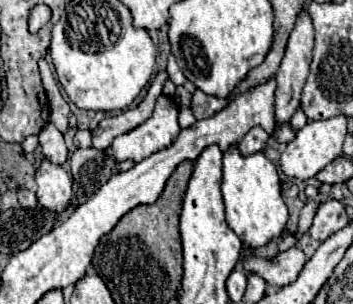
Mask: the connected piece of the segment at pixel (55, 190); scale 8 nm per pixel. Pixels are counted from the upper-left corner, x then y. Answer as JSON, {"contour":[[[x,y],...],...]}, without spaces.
{"contour":[[[43,160],[35,174],[35,182],[39,186],[37,200],[45,210],[55,214],[67,210],[73,198],[73,178],[61,166],[53,166],[51,162]]]}

